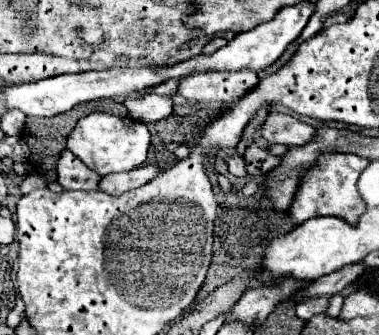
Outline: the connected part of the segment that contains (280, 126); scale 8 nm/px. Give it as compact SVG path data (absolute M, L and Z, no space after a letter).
M270 112L266 122L260 128L262 138L268 144L284 144L284 146L302 146L314 138L314 128L296 120L290 114Z

